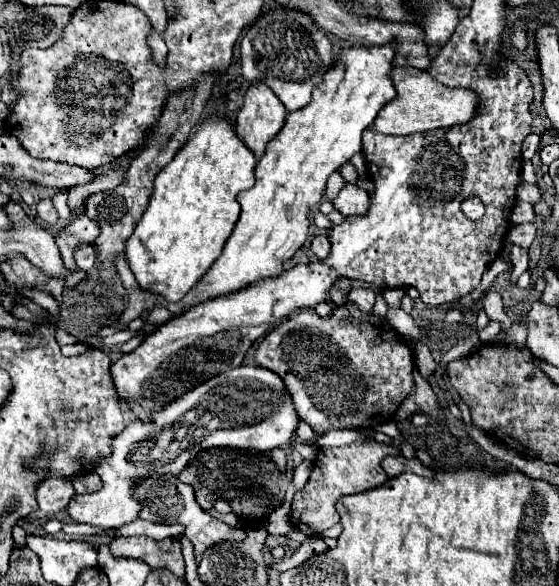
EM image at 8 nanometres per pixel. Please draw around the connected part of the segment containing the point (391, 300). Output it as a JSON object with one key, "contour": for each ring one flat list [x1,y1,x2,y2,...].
{"contour":[[385,289,385,303,389,309,401,307,401,299,405,297,403,289]]}

